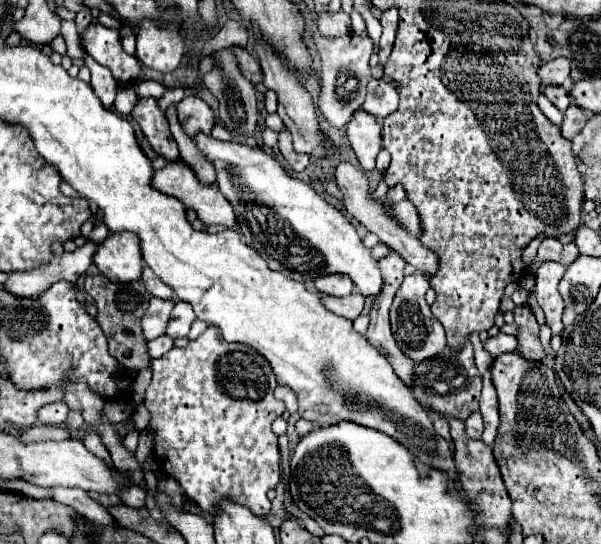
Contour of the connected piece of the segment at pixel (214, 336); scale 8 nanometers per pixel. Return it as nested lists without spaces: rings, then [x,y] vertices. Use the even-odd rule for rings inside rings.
[[[210,325],[198,339],[184,349],[172,349],[152,361],[152,383],[146,391],[146,409],[150,413],[150,429],[154,433],[154,455],[162,471],[176,479],[184,495],[196,503],[204,513],[216,517],[220,503],[230,499],[246,505],[258,517],[270,513],[270,499],[266,493],[280,481],[280,451],[278,437],[272,433],[272,421],[280,417],[286,407],[274,397],[276,377],[268,361],[252,347],[242,343],[226,343],[220,329]]]

